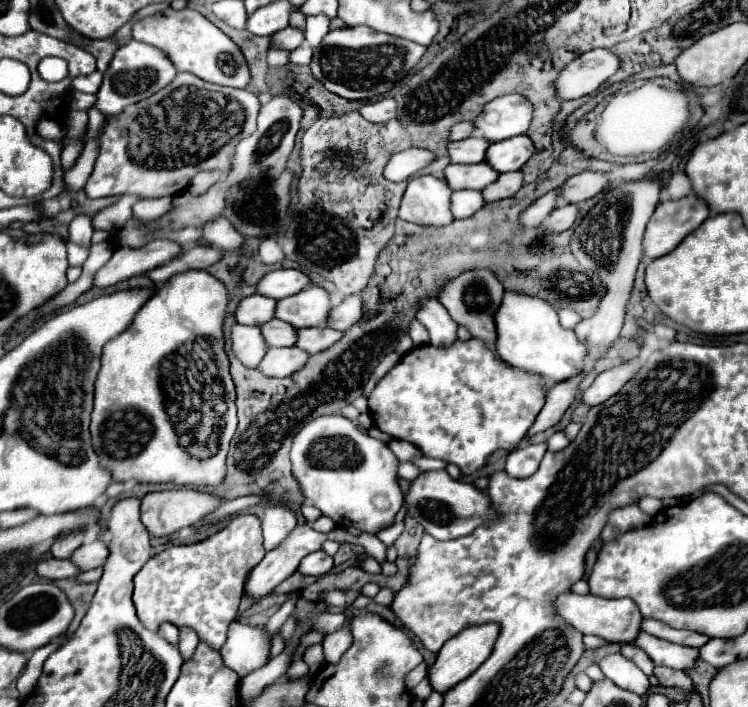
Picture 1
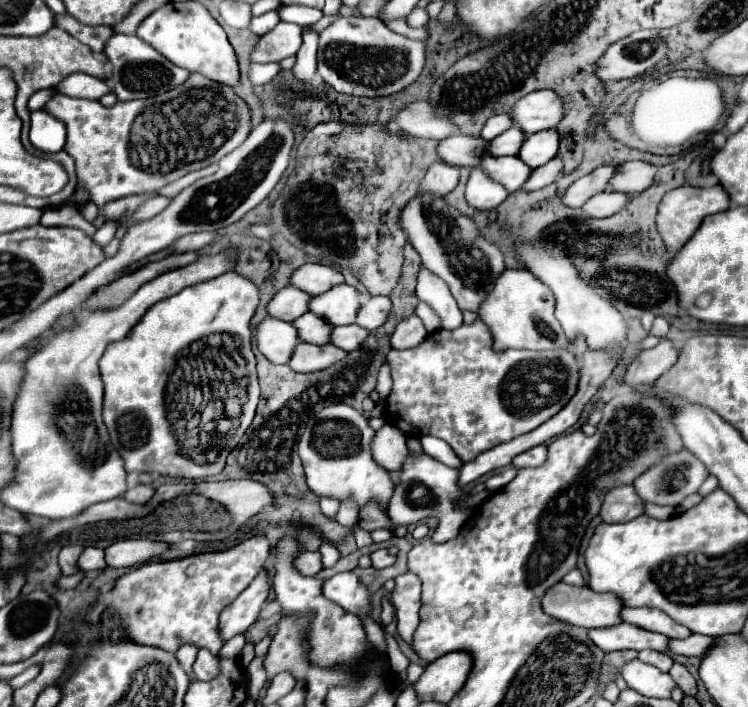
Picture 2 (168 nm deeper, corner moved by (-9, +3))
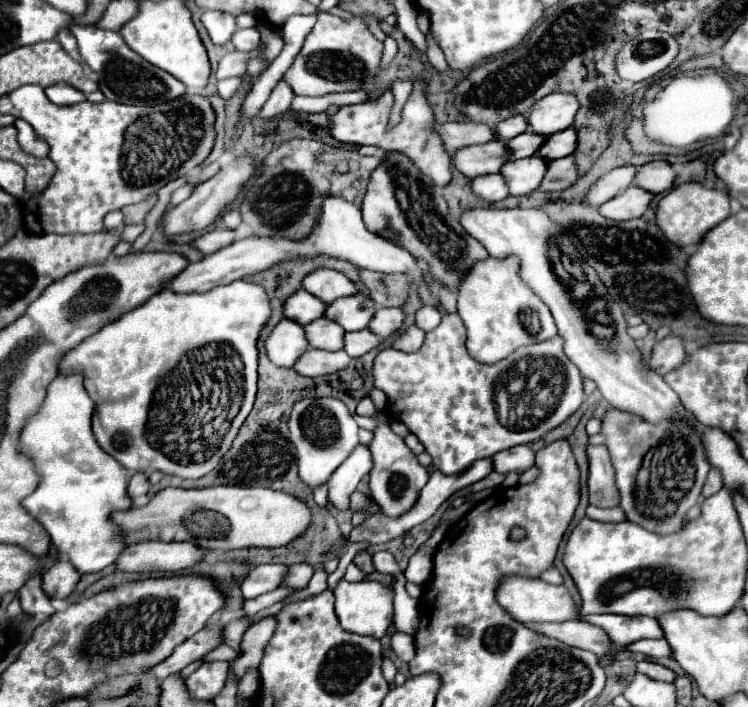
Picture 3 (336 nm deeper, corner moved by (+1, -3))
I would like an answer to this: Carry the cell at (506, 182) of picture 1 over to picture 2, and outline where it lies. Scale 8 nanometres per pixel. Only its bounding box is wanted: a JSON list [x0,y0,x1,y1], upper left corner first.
[522,158,564,190]

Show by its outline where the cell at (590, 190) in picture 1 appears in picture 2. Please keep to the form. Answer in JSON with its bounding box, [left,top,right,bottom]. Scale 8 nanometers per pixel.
[610,162,658,192]

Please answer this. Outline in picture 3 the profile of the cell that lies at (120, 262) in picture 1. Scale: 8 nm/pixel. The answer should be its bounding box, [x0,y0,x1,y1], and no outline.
[192,228,236,254]

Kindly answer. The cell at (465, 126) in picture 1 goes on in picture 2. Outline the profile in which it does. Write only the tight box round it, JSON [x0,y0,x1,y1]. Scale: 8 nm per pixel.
[482,114,514,140]

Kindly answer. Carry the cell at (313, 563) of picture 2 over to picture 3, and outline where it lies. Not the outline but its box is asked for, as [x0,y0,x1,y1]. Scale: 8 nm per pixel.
[242,564,288,598]

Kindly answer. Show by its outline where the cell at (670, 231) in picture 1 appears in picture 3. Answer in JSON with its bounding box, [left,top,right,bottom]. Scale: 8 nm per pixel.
[656,184,730,248]

